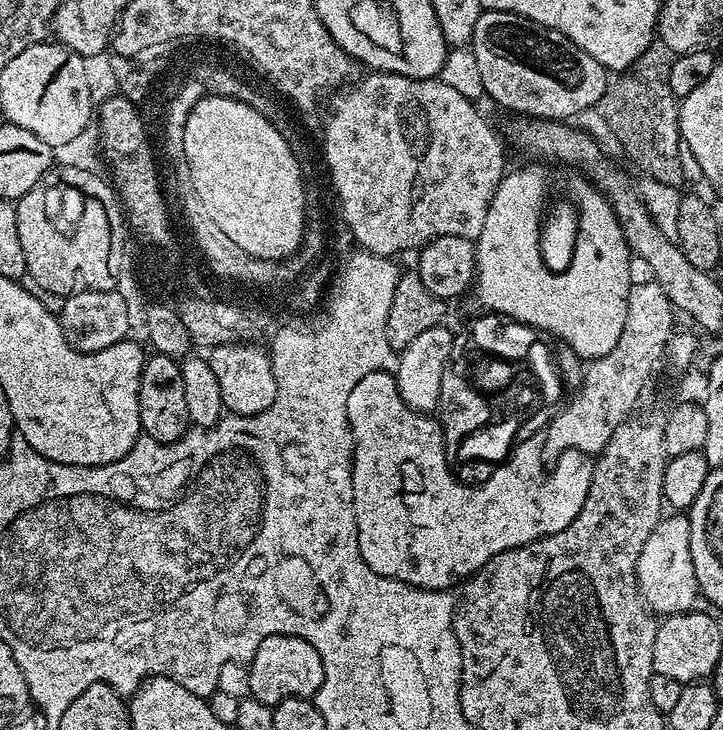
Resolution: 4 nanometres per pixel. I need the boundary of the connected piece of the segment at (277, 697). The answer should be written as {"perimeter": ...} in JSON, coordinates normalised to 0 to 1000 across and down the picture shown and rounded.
{"perimeter":[[[375,871],[357,885],[357,890],[342,905],[346,923],[347,958],[364,964],[382,966],[402,953],[412,958],[436,955],[445,940],[448,919],[445,901],[429,879],[411,871]]]}

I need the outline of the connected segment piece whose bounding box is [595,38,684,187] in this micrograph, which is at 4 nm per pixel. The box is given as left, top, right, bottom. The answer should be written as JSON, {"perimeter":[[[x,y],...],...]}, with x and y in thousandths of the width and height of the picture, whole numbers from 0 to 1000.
{"perimeter":[[[910,52],[874,88],[870,97],[848,105],[824,142],[842,174],[862,200],[864,218],[873,221],[887,240],[918,252],[942,256],[946,230],[941,216],[943,188],[938,134],[925,118],[927,90],[935,73]]]}

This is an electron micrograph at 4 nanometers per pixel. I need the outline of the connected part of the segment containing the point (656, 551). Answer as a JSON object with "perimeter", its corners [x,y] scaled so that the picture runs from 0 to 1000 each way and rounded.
{"perimeter":[[[946,704],[924,705],[914,710],[893,737],[893,748],[888,748],[888,759],[882,759],[880,771],[880,801],[885,805],[885,819],[914,845],[953,837],[961,829],[957,826],[965,822],[960,770],[954,764],[954,715]]]}

